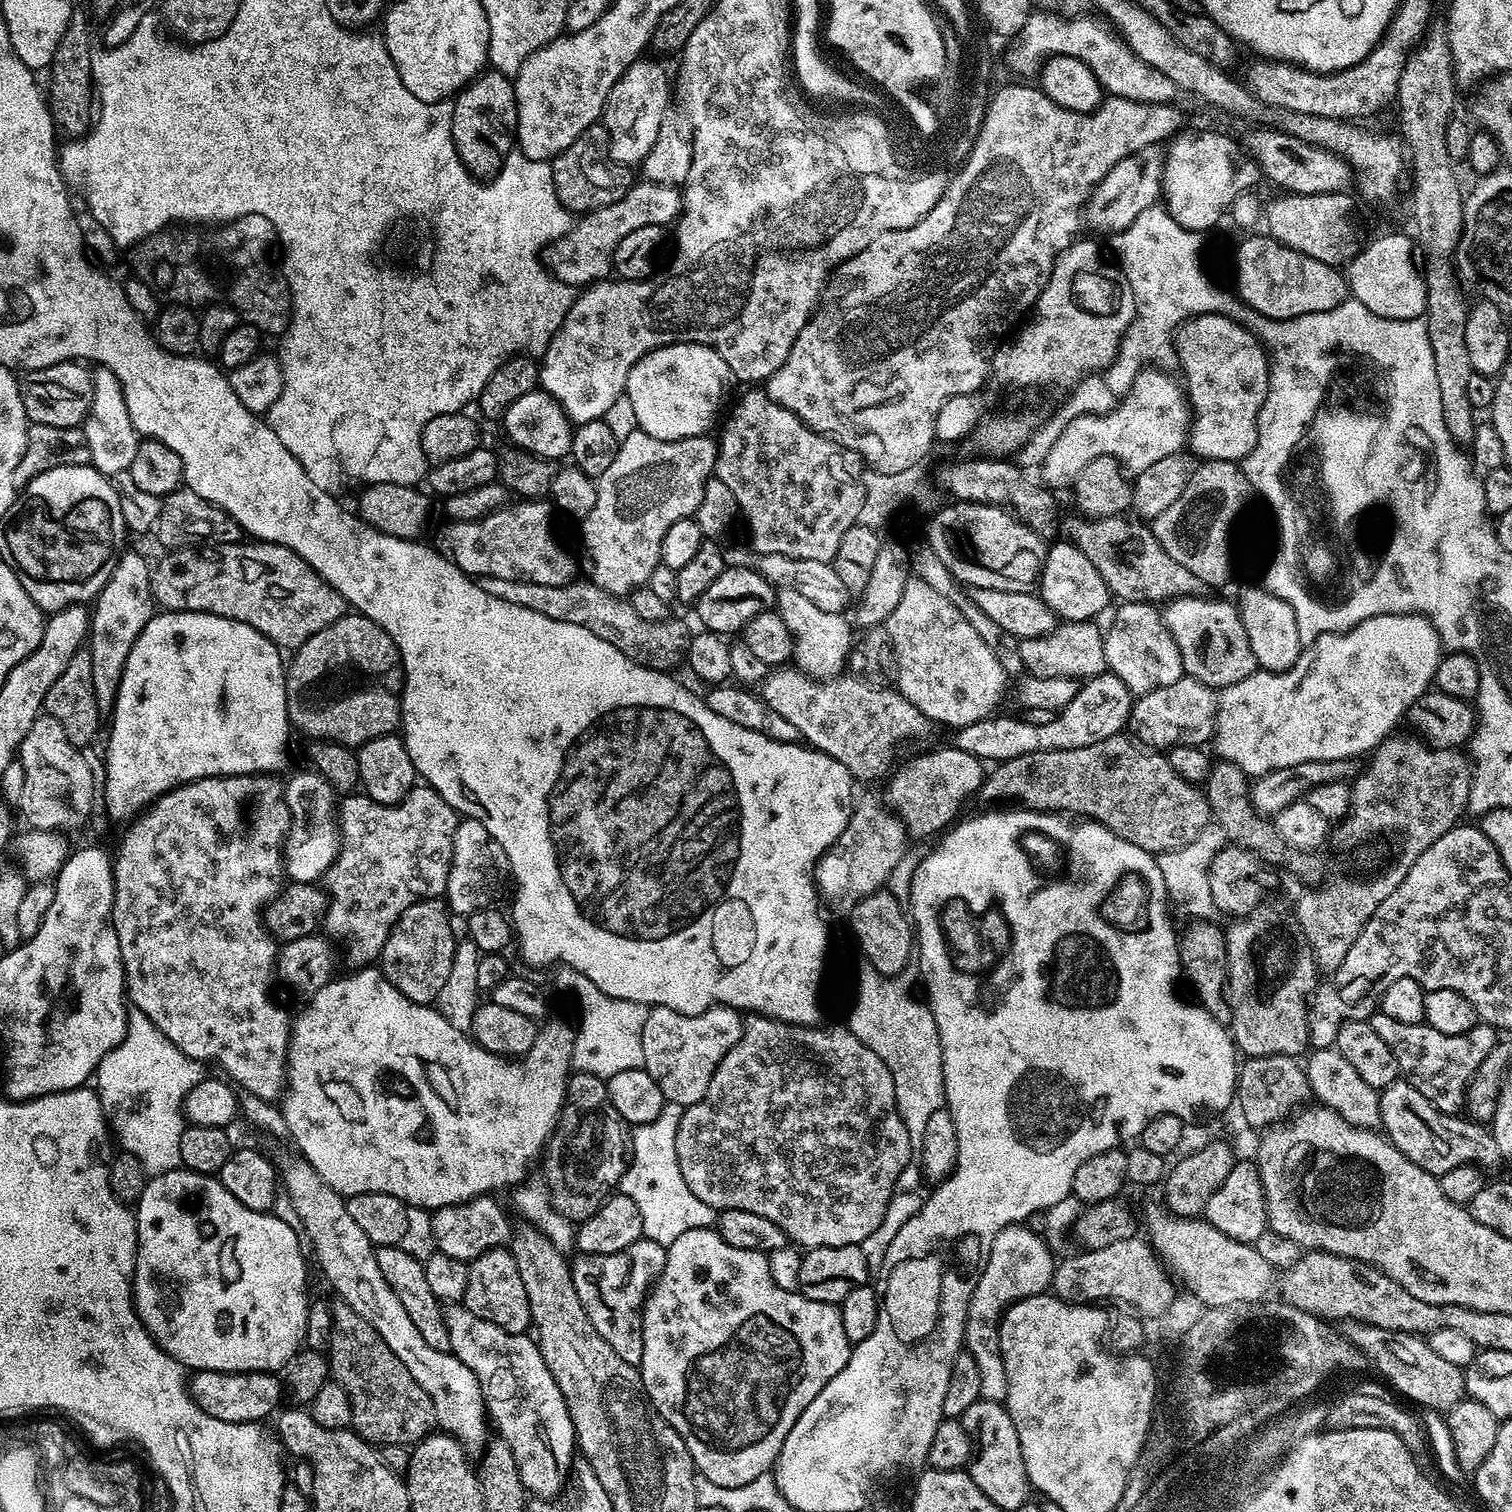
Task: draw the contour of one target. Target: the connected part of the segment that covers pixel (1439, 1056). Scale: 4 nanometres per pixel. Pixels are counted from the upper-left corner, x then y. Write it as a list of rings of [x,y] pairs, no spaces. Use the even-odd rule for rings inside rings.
[[[1379,1010],[1373,1012],[1371,1026],[1374,1034],[1390,1046],[1394,1058],[1400,1067],[1400,1076],[1408,1081],[1422,1098],[1426,1098],[1439,1110],[1448,1116],[1463,1113],[1468,1099],[1468,1087],[1486,1054],[1494,1050],[1498,1043],[1497,1029],[1491,1024],[1477,1022],[1466,1034],[1442,1034],[1430,1025],[1407,1024],[1390,1018],[1390,1014]]]

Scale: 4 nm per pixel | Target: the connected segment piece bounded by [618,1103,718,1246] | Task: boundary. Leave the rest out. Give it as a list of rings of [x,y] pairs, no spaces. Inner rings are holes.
[[[665,1103],[654,1122],[637,1124],[631,1129],[630,1159],[618,1185],[622,1195],[631,1198],[634,1206],[638,1206],[638,1214],[642,1214],[643,1239],[665,1246],[686,1234],[686,1230],[713,1227],[718,1215],[717,1209],[706,1206],[702,1198],[694,1198],[694,1190],[686,1186],[678,1166],[676,1139],[684,1110],[685,1105]]]

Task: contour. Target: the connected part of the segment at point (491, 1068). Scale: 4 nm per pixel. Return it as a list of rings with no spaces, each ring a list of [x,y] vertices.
[[[364,966],[359,969],[357,976],[352,976],[349,980],[339,980],[333,978],[327,984],[322,984],[320,989],[310,997],[307,997],[304,1009],[300,1013],[295,1013],[294,1019],[290,1024],[290,1035],[288,1037],[288,1074],[286,1077],[286,1091],[282,1096],[282,1111],[285,1120],[285,1126],[288,1128],[287,1135],[292,1138],[293,1142],[300,1147],[299,1155],[307,1160],[310,1166],[314,1166],[314,1170],[318,1170],[318,1178],[322,1178],[322,1182],[326,1182],[326,1186],[330,1186],[338,1195],[342,1197],[350,1197],[354,1194],[366,1194],[367,1192],[385,1192],[386,1194],[394,1194],[394,1198],[398,1198],[410,1208],[423,1208],[426,1202],[424,1200],[441,1199],[440,1192],[464,1192],[462,1194],[464,1200],[472,1200],[475,1196],[486,1196],[496,1194],[503,1184],[519,1185],[522,1179],[520,1168],[524,1173],[528,1174],[533,1171],[532,1163],[539,1161],[545,1151],[545,1142],[552,1136],[552,1132],[556,1129],[556,1123],[560,1120],[560,1111],[564,1108],[564,1098],[568,1095],[568,1078],[570,1073],[564,1069],[564,1024],[560,1028],[548,1028],[548,1036],[536,1036],[536,1045],[530,1046],[530,1050],[524,1056],[516,1058],[505,1058],[503,1056],[493,1056],[484,1048],[480,1047],[471,1035],[454,1030],[450,1026],[450,1022],[438,1012],[435,1007],[427,1004],[416,1004],[410,998],[406,998],[395,988],[388,979],[384,977],[384,973],[376,966]]]

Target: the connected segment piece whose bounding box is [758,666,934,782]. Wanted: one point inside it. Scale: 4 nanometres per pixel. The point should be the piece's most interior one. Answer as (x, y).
(859, 724)

